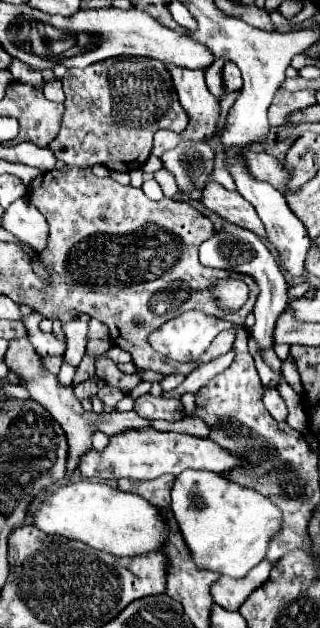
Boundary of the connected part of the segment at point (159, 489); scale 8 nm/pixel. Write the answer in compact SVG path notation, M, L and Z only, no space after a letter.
M162 475L158 479L150 481L130 481L130 479L120 479L118 489L128 491L128 493L138 493L140 497L146 497L152 505L156 507L168 507L170 505L170 489L176 477Z

